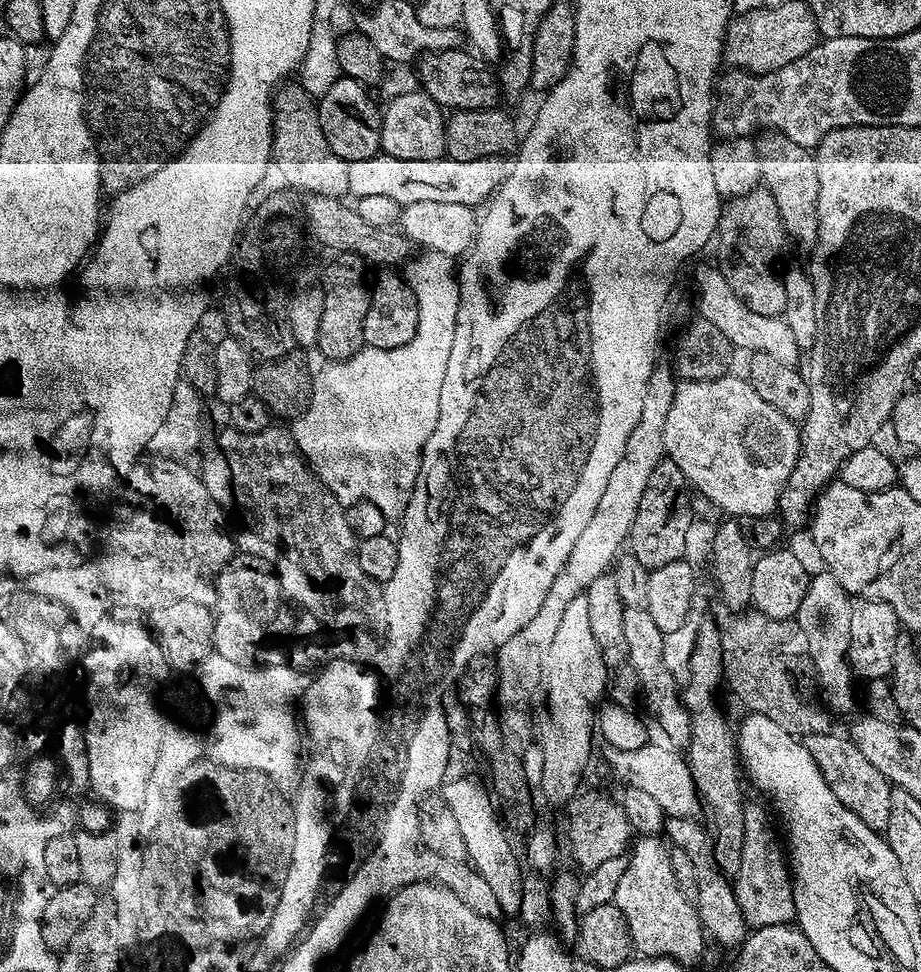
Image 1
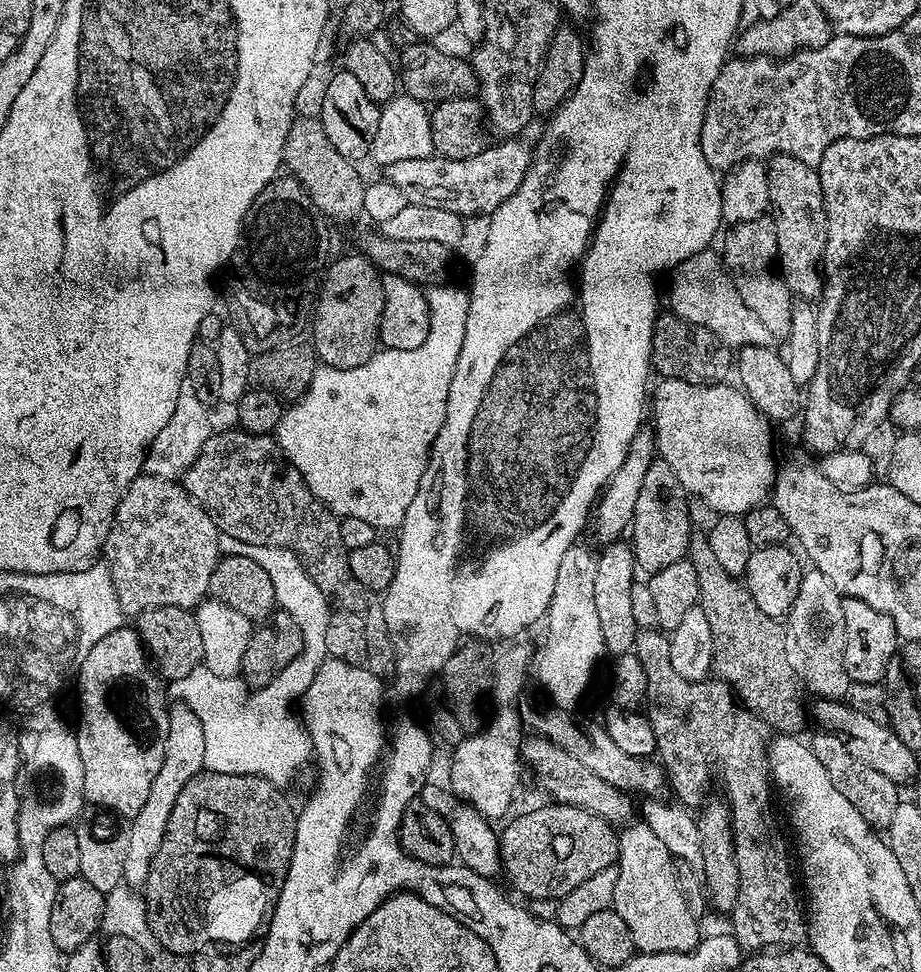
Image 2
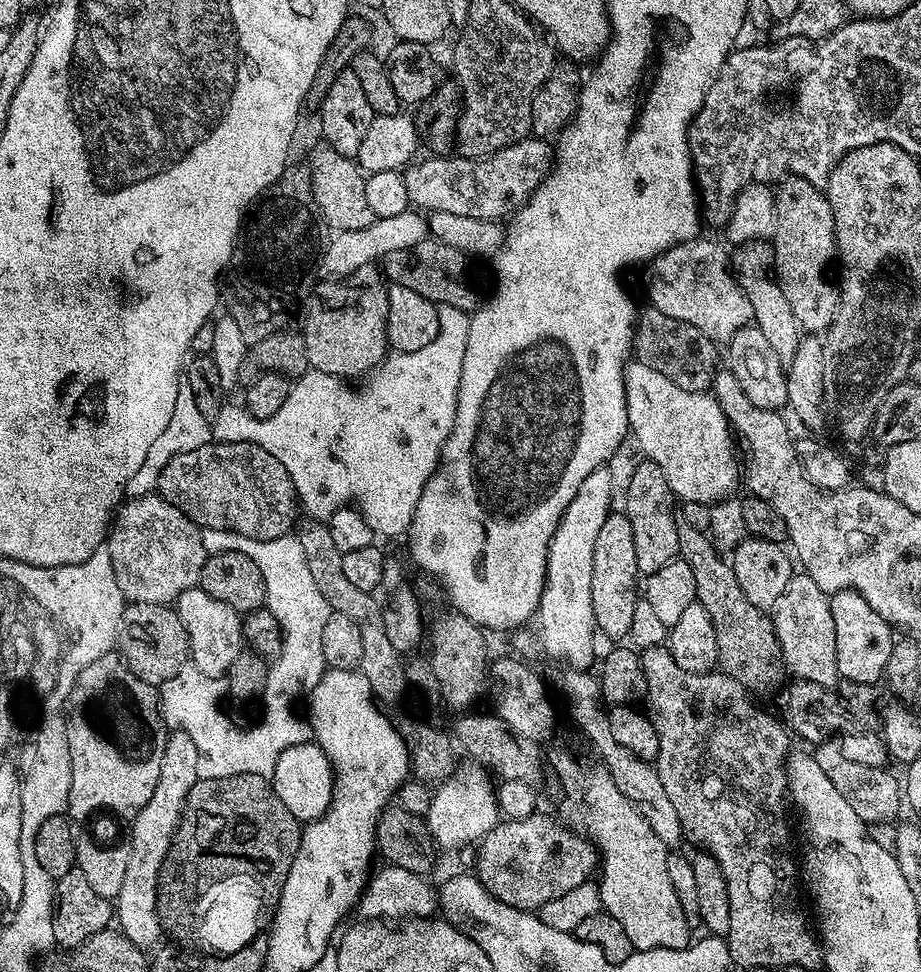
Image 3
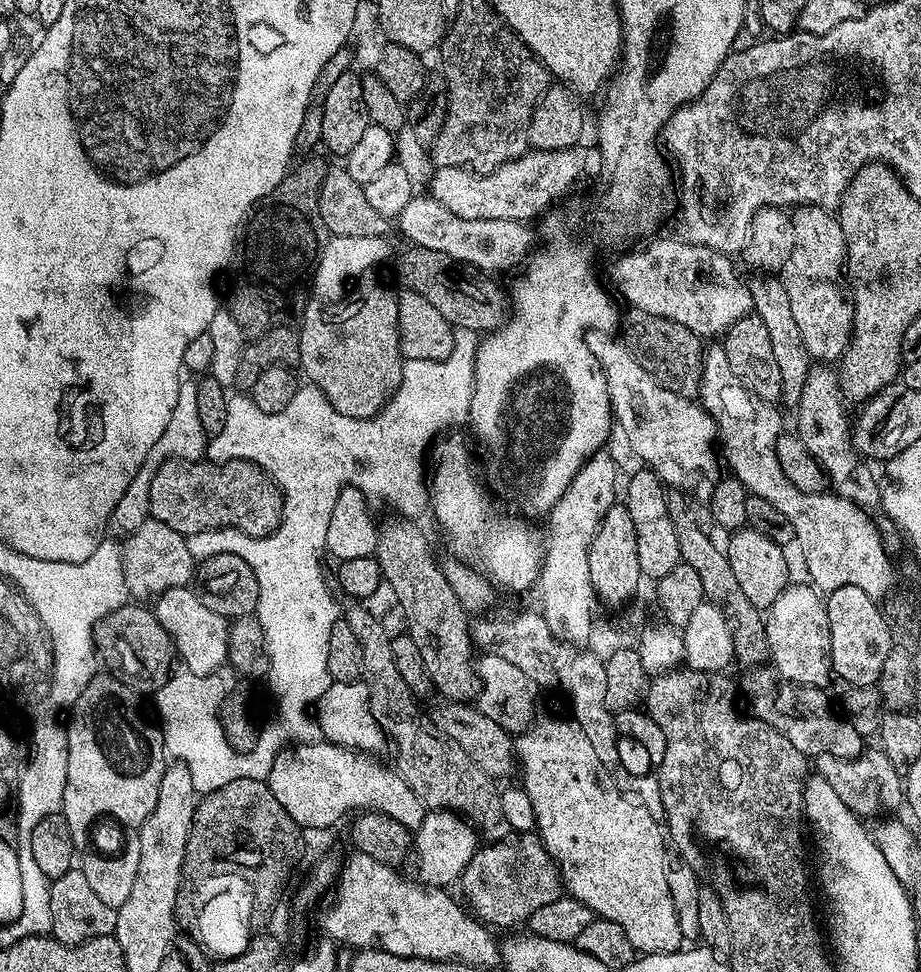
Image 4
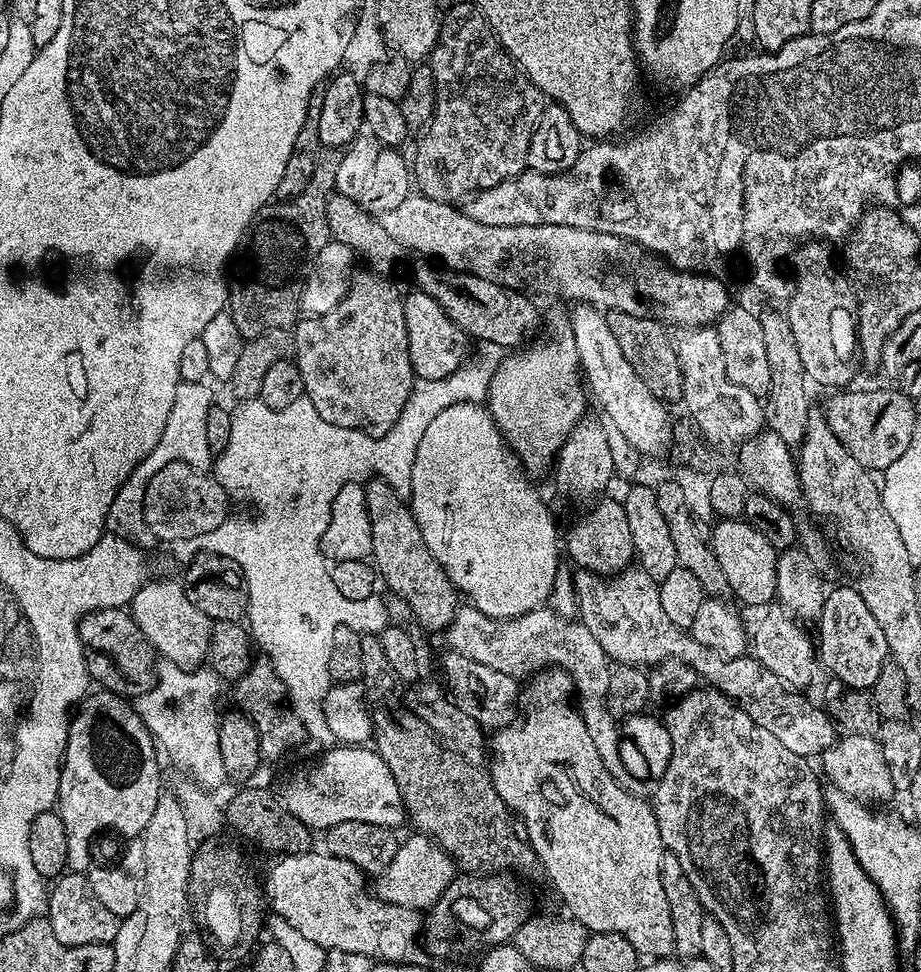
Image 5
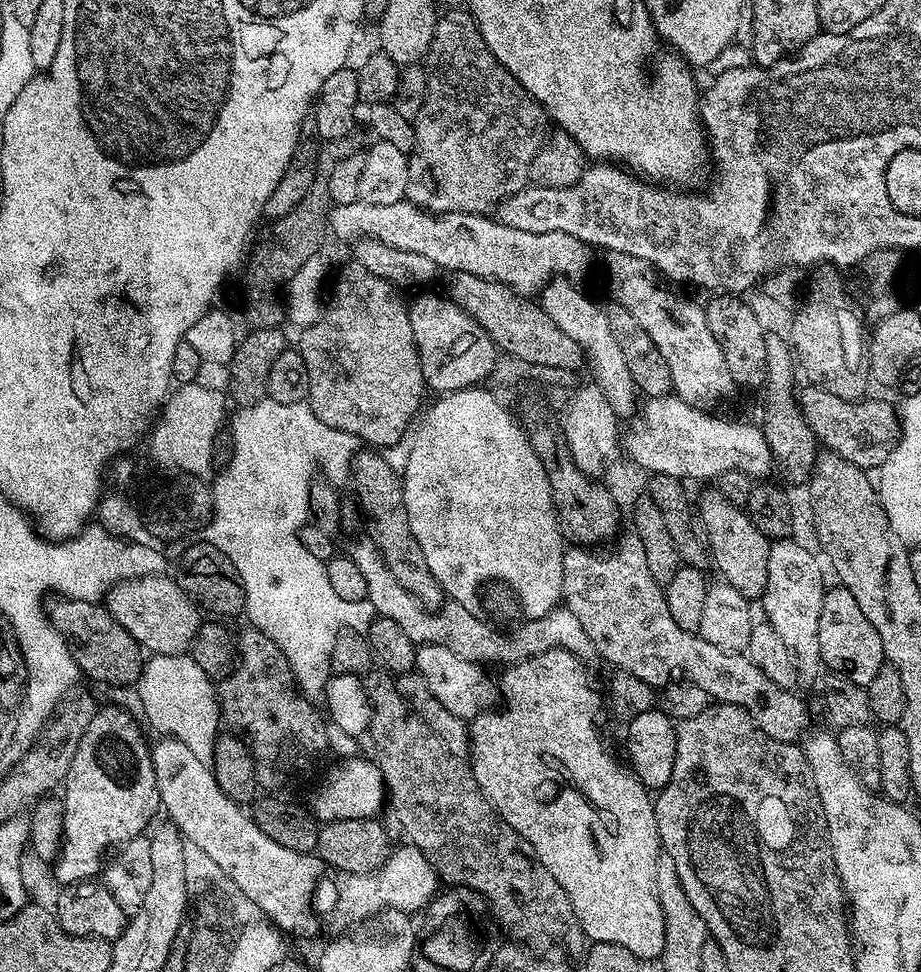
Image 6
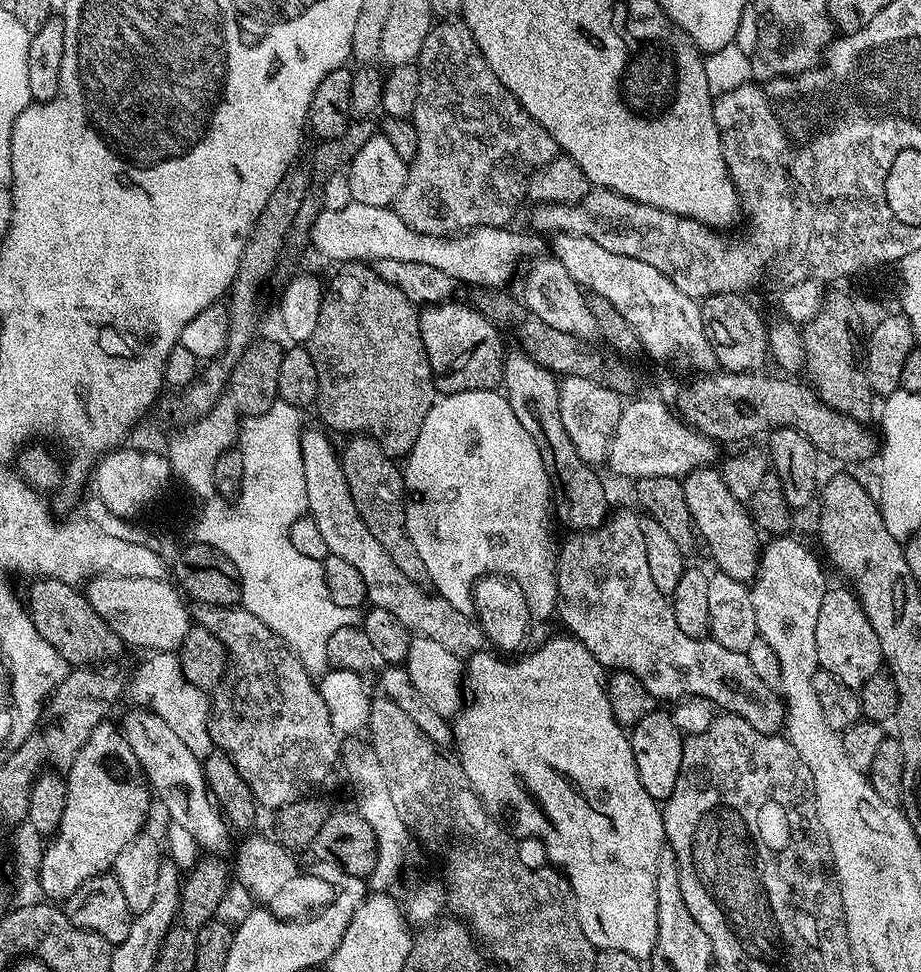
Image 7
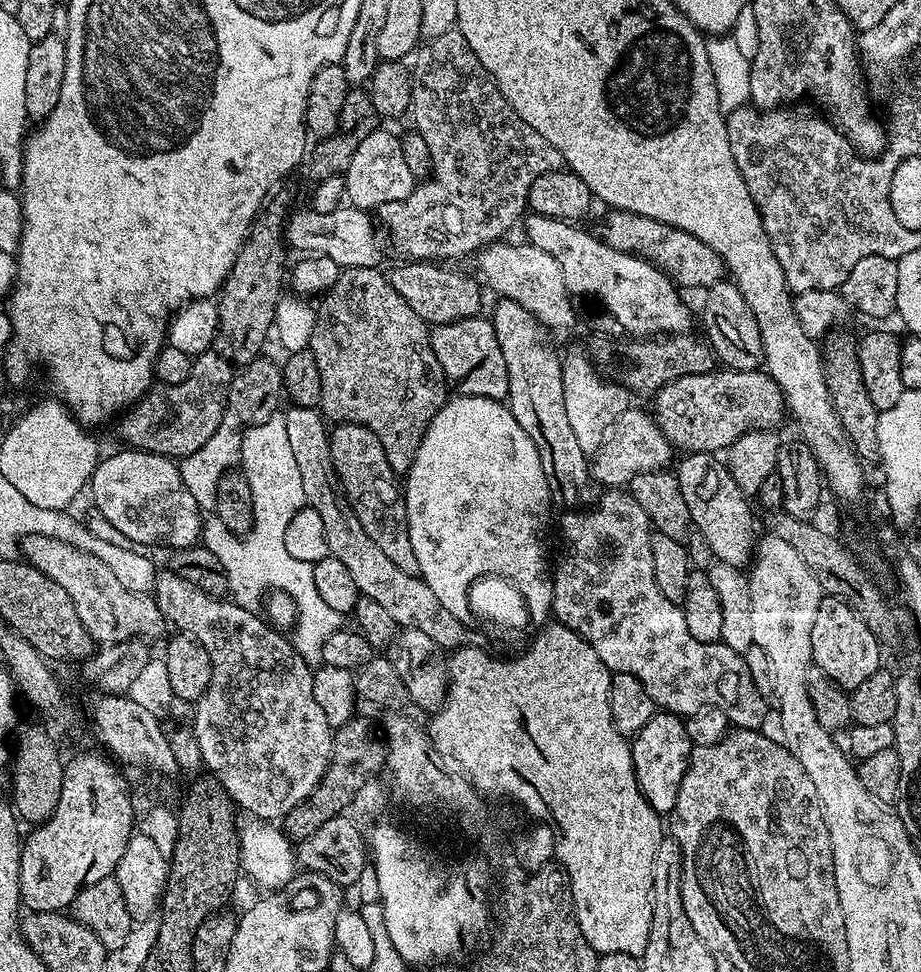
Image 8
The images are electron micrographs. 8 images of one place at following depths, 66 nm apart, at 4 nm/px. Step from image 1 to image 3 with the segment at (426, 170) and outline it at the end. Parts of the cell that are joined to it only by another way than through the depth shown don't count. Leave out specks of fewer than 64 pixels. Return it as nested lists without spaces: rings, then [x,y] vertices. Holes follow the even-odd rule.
[[[525,138],[493,152],[487,158],[440,154],[428,159],[432,160],[424,160],[421,164],[412,162],[403,169],[409,201],[417,209],[428,208],[429,213],[445,211],[447,214],[497,222],[524,207],[554,167],[553,149],[544,138]]]

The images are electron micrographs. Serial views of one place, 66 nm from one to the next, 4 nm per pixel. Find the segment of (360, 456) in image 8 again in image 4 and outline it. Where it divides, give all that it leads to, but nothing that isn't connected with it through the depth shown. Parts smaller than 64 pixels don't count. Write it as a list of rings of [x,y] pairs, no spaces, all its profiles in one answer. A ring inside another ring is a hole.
[[[391,518],[379,525],[378,546],[376,547],[376,561],[384,575],[384,584],[392,587],[400,608],[404,611],[404,620],[408,623],[406,633],[414,640],[415,645],[422,652],[426,670],[432,680],[432,687],[440,691],[445,701],[472,702],[480,694],[480,674],[477,661],[472,661],[474,645],[470,631],[470,616],[458,594],[454,594],[449,573],[440,569],[432,548],[428,545],[428,536],[419,528],[417,521],[412,518]]]

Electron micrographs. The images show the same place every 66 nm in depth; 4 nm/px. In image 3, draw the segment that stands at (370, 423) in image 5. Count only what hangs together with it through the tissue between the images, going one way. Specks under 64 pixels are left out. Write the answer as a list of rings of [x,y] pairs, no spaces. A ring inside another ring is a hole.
[[[367,264],[352,276],[328,283],[332,284],[325,286],[324,300],[309,300],[302,321],[309,369],[341,378],[371,374],[384,363],[390,352],[386,332],[388,289],[385,281],[373,265]]]

